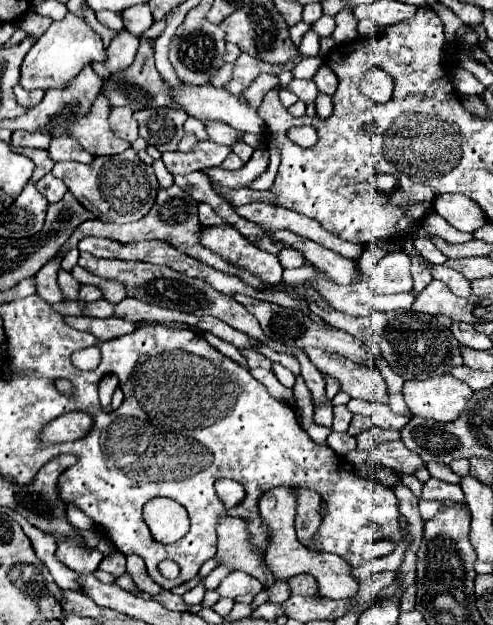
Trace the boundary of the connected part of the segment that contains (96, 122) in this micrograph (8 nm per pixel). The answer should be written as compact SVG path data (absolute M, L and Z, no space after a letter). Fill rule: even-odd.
M101 94L93 102L93 108L89 116L81 118L75 126L71 136L81 142L81 146L91 152L93 156L107 156L107 154L119 154L129 148L129 142L121 140L109 126L109 114L111 106L109 100Z

